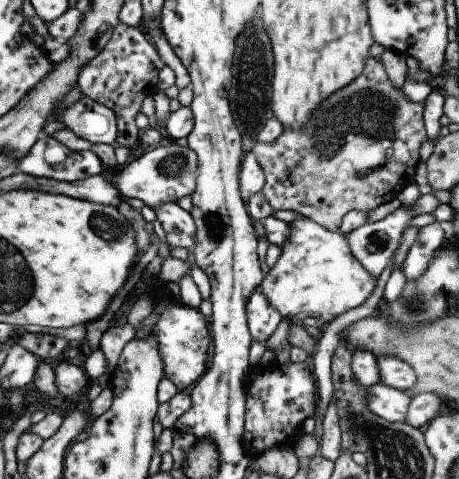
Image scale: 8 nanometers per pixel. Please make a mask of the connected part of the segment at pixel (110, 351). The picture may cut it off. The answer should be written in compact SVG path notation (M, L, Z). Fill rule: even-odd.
M130 323L124 324L117 328L108 328L104 332L99 345L99 350L104 353L106 361L108 361L108 371L98 379L102 389L110 387L112 373L116 367L120 353L129 341L136 337L136 328Z

